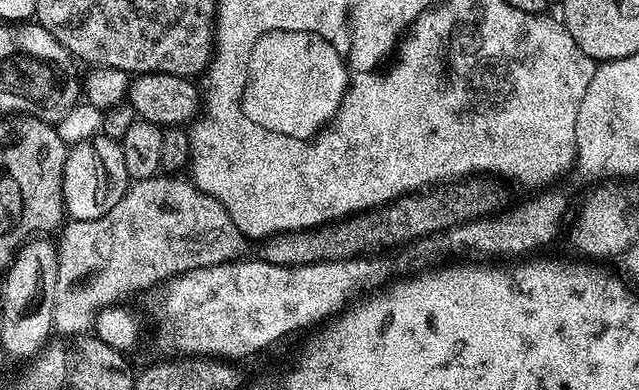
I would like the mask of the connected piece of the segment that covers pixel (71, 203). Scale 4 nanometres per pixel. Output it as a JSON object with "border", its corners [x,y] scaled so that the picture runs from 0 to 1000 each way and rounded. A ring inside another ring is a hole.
{"border":[[[161,346],[144,349],[113,372],[102,392],[99,426],[99,518],[108,564],[161,559],[203,477],[199,426],[192,426],[192,385],[185,362]]]}

